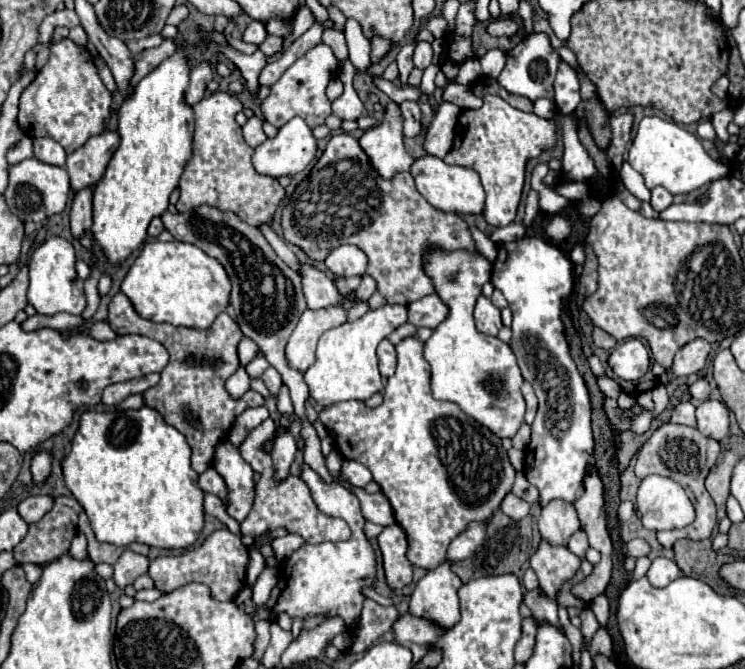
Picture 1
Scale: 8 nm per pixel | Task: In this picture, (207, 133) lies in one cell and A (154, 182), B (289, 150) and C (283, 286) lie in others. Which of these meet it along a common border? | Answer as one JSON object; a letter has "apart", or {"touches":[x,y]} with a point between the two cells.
{"A":{"touches":[192,146]},"B":{"touches":[255,168]},"C":{"touches":[222,211]}}

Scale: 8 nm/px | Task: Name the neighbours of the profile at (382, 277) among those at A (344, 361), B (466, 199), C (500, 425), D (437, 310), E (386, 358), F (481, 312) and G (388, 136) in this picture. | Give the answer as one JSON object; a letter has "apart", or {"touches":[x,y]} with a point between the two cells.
{"A":{"touches":[397,303]},"B":{"touches":[427,200]},"C":{"touches":[445,251]},"D":{"touches":[420,299]},"E":"apart","F":"apart","G":{"touches":[373,165]}}

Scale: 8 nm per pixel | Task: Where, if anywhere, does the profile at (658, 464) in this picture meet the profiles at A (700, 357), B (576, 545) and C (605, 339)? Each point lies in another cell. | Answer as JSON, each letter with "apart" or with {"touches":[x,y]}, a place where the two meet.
{"A":"apart","B":"apart","C":"apart"}

